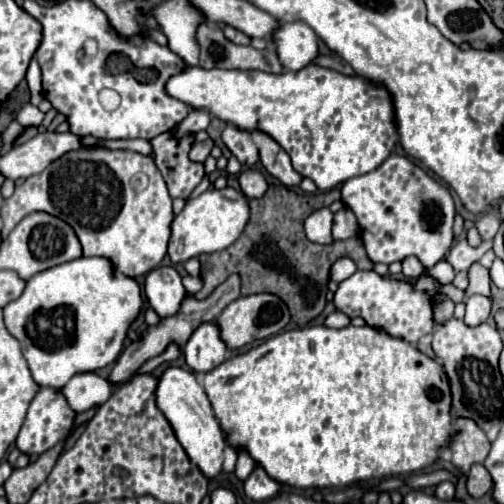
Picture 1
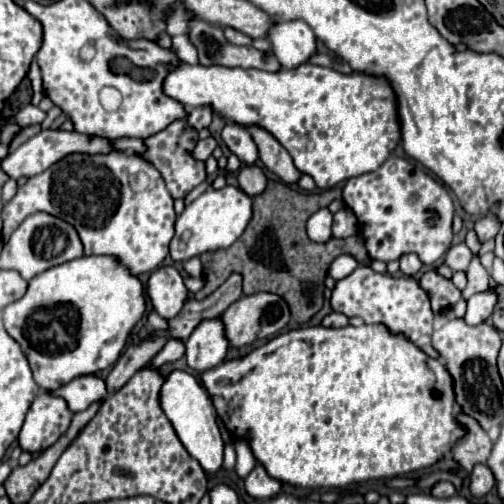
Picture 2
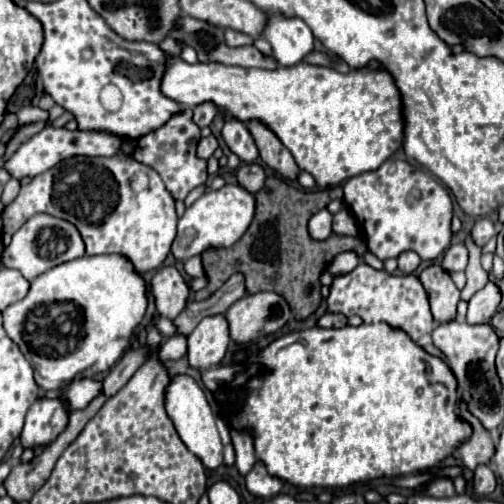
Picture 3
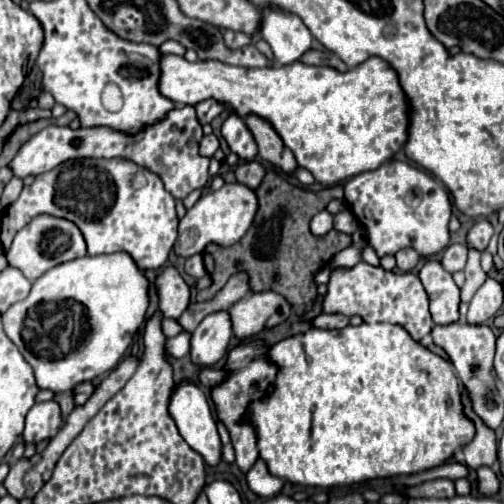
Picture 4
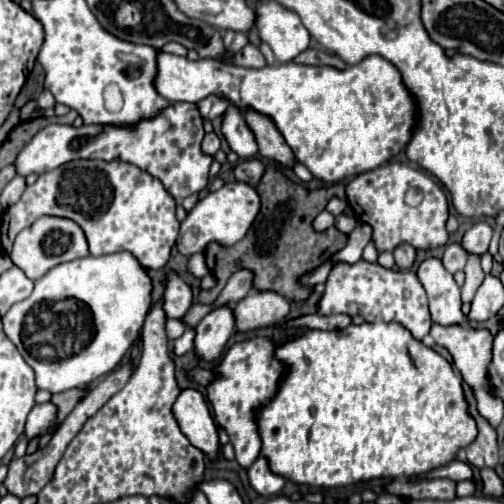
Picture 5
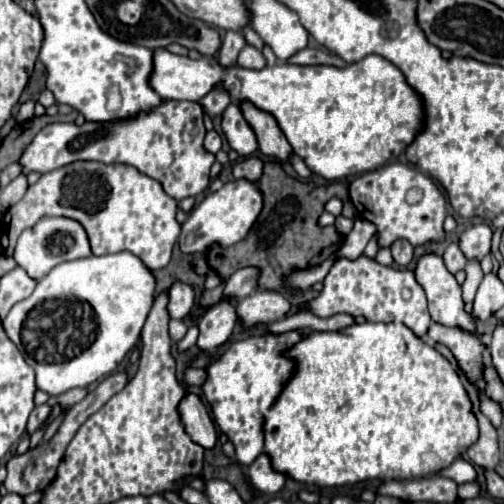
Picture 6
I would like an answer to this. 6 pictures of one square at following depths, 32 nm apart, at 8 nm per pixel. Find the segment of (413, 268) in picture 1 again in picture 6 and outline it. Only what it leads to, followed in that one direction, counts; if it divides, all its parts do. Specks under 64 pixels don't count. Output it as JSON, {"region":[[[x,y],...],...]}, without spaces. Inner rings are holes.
{"region":[[[396,240],[396,244],[392,244],[390,252],[394,256],[394,262],[400,266],[406,266],[412,260],[412,244],[408,244],[408,240]]]}

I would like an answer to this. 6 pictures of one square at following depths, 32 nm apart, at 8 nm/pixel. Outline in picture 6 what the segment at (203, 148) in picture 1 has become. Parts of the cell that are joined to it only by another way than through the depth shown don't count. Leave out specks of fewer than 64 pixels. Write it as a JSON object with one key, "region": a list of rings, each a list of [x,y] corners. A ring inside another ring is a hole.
{"region":[[[210,130],[210,132],[206,134],[204,148],[206,148],[208,152],[212,152],[212,154],[216,154],[216,152],[222,148],[222,138],[218,136],[218,132],[216,132],[216,130]]]}

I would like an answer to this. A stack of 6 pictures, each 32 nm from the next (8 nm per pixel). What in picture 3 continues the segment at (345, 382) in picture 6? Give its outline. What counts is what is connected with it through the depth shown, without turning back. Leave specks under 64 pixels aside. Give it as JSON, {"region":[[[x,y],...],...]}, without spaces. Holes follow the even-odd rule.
{"region":[[[384,322],[360,324],[360,326],[348,324],[340,330],[310,328],[304,332],[292,332],[292,334],[286,334],[286,336],[274,340],[270,346],[262,348],[260,352],[256,352],[248,360],[248,364],[252,364],[252,362],[264,364],[270,372],[258,376],[258,378],[252,378],[248,382],[246,394],[244,394],[244,408],[232,420],[232,424],[236,428],[250,428],[252,436],[254,436],[254,448],[256,448],[258,460],[266,464],[266,468],[272,476],[282,478],[294,486],[342,488],[342,486],[350,486],[350,484],[366,482],[366,480],[374,480],[374,478],[392,478],[392,476],[406,476],[412,472],[422,472],[422,470],[438,466],[444,458],[448,458],[456,450],[456,444],[460,444],[460,440],[468,440],[468,432],[472,432],[472,428],[468,428],[468,424],[464,424],[464,420],[460,420],[460,416],[456,414],[456,406],[458,406],[460,398],[456,392],[456,376],[452,376],[452,370],[448,368],[448,364],[442,358],[428,354],[404,330],[392,328],[390,324],[384,324]]]}

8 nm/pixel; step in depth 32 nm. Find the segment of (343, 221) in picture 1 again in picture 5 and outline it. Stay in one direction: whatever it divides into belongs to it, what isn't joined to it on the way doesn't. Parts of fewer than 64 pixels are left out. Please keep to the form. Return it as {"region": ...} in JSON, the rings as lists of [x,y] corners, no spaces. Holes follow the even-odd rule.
{"region":[[[340,214],[340,216],[336,216],[336,224],[334,224],[340,232],[344,232],[344,234],[350,234],[352,230],[354,230],[354,226],[356,226],[356,218],[354,216],[344,216],[344,214]]]}

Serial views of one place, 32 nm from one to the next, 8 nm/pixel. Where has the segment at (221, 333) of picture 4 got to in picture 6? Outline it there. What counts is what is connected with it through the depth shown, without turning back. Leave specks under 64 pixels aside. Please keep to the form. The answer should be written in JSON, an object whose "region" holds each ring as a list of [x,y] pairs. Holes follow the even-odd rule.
{"region":[[[220,300],[208,308],[208,312],[202,316],[198,328],[198,348],[206,354],[214,354],[222,344],[228,342],[234,324],[238,322],[236,308],[232,306],[230,300]]]}

